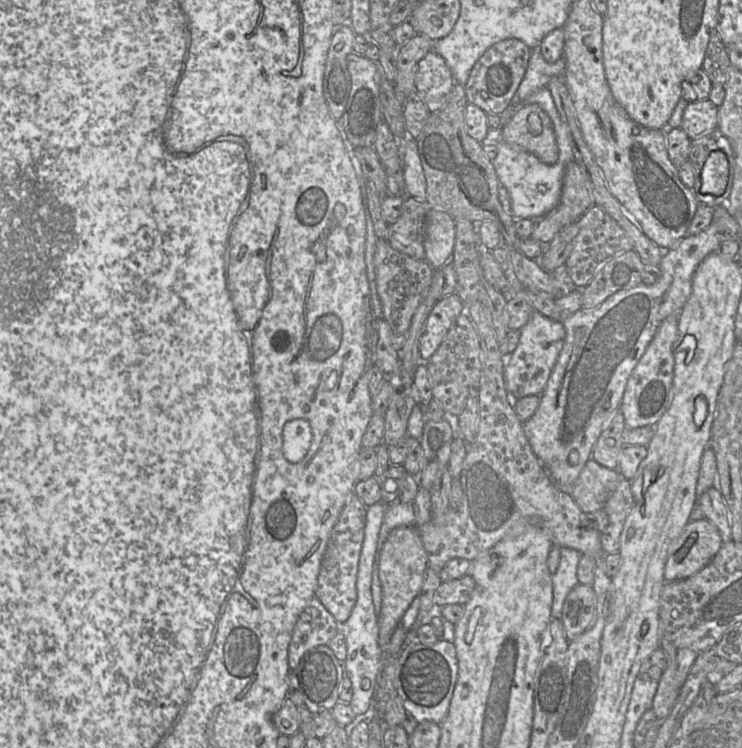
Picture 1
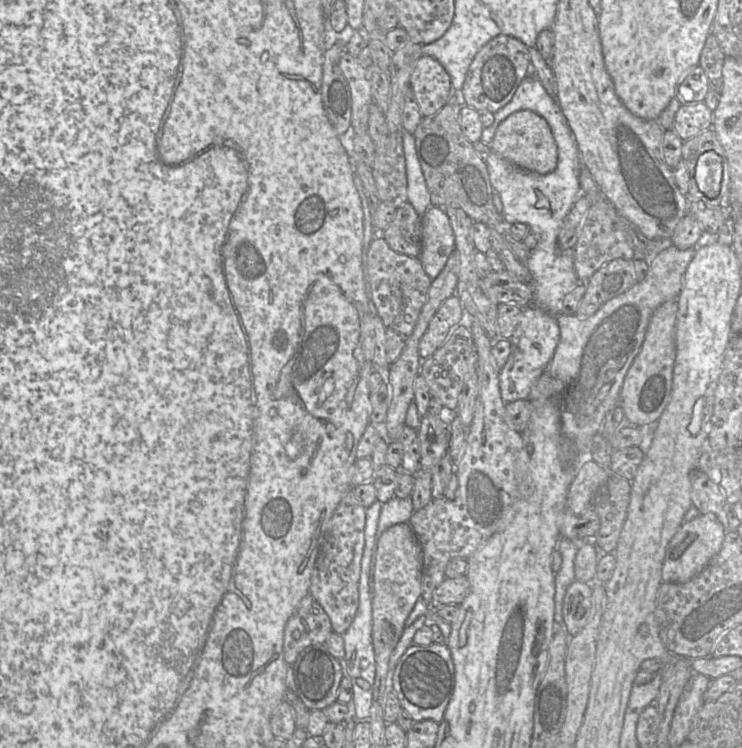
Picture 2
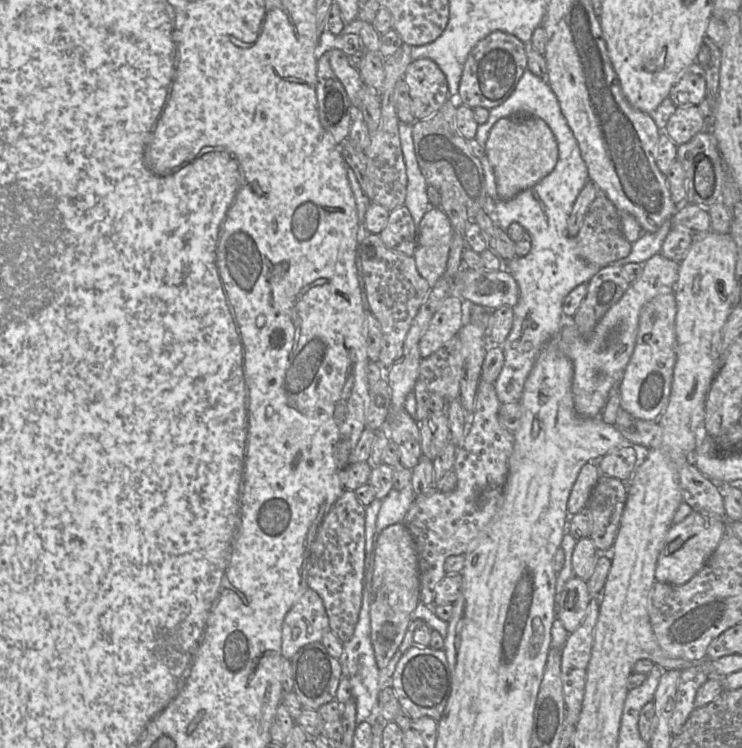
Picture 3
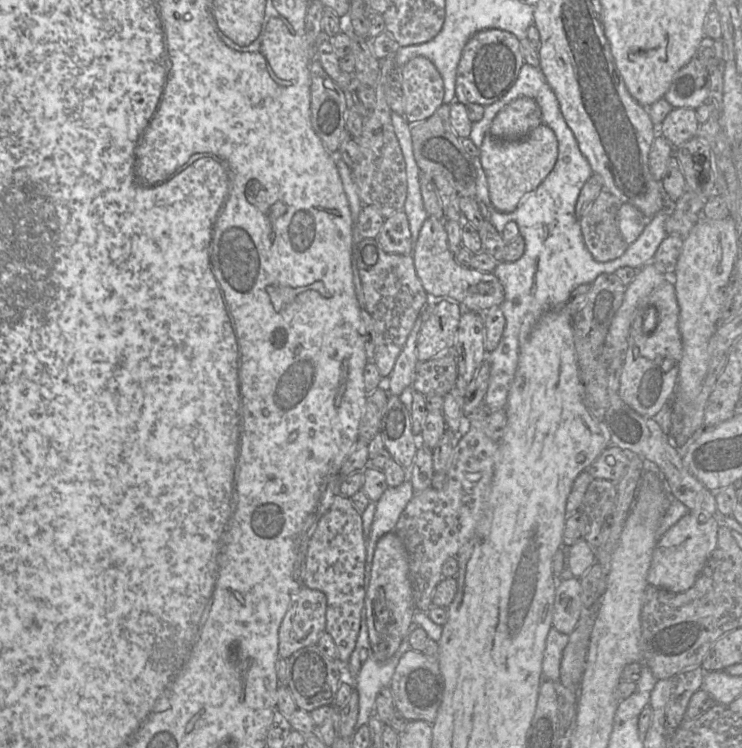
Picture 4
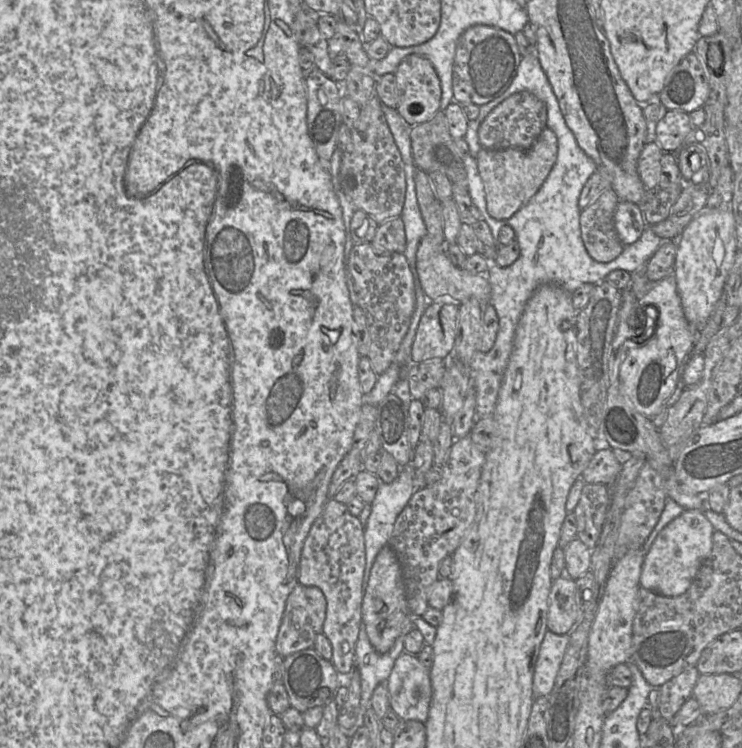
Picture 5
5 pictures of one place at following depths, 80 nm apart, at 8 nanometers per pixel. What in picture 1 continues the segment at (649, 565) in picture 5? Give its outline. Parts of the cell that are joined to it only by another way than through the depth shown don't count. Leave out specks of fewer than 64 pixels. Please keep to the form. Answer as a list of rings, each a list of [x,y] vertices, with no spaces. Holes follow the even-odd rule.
[[[707,518],[690,521],[669,547],[664,568],[666,582],[698,573],[714,558],[722,544],[718,528]]]

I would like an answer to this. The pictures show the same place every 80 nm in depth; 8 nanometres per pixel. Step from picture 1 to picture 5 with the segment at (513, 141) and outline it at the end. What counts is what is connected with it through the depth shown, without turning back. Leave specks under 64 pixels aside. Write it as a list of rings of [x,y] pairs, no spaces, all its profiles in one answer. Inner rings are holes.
[[[545,127],[528,150],[515,148],[486,149],[477,154],[477,165],[483,181],[488,214],[497,220],[512,217],[539,190],[557,159],[557,137]]]

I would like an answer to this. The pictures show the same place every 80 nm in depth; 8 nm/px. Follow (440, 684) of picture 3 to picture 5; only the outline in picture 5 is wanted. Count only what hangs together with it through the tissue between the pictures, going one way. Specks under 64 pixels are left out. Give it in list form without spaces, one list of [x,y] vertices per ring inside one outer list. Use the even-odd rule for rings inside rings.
[[[403,652],[395,661],[392,672],[385,683],[389,692],[391,709],[401,720],[426,722],[432,699],[430,669],[418,660],[417,655]]]

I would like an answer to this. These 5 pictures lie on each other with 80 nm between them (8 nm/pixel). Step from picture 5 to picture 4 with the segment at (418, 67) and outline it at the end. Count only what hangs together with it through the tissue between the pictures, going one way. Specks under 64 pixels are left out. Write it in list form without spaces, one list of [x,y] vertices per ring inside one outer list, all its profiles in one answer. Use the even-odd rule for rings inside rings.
[[[424,56],[408,61],[401,69],[405,98],[404,117],[410,124],[431,117],[443,104],[444,81],[435,65]]]

